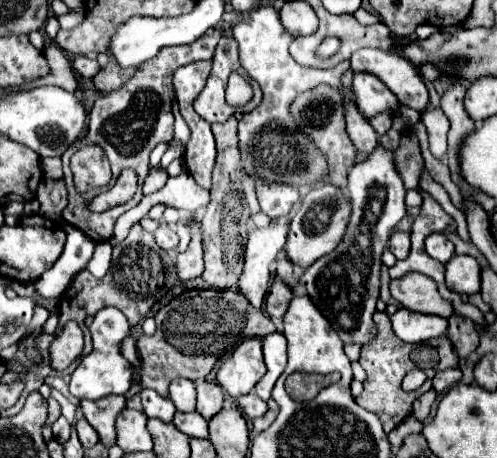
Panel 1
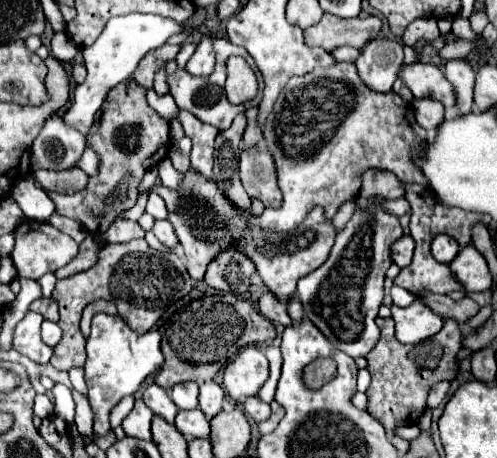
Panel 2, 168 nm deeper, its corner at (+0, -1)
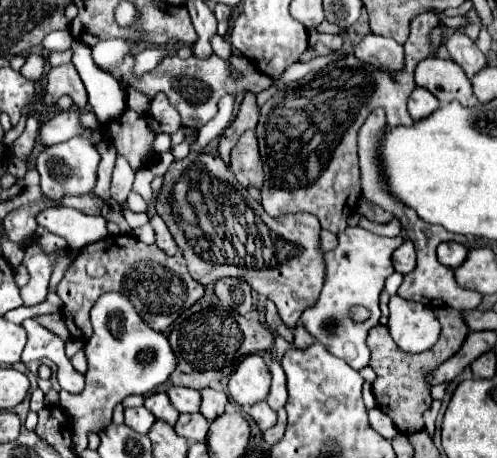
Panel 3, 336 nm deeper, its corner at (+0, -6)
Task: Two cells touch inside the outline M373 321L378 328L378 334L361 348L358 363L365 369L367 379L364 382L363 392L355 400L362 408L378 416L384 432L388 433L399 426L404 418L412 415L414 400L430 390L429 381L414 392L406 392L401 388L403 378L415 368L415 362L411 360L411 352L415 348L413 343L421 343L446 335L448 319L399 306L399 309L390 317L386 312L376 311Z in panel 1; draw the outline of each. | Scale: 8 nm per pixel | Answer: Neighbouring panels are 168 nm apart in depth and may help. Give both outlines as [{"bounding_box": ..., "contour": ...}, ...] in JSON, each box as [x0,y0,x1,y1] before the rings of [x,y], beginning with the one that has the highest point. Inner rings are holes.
[{"bounding_box":[390,307,448,343],"contour":[[[400,307],[390,316],[395,335],[408,343],[421,343],[446,335],[448,319]]]},{"bounding_box":[355,311,430,433],"contour":[[[376,311],[373,321],[378,328],[378,334],[376,338],[361,348],[358,363],[365,369],[367,379],[364,382],[363,392],[355,400],[362,408],[378,416],[384,432],[388,433],[399,426],[404,418],[412,415],[414,400],[430,390],[430,383],[426,382],[414,392],[406,392],[401,388],[403,378],[415,368],[415,362],[411,360],[411,352],[415,346],[413,343],[403,342],[395,335],[392,322],[386,312]]]}]

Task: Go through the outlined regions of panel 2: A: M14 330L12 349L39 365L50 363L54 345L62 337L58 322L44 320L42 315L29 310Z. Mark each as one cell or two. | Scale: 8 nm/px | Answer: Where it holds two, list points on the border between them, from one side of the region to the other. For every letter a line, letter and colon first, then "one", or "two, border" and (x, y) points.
A: two, border (43, 319), (40, 324), (40, 335), (42, 340), (52, 348)

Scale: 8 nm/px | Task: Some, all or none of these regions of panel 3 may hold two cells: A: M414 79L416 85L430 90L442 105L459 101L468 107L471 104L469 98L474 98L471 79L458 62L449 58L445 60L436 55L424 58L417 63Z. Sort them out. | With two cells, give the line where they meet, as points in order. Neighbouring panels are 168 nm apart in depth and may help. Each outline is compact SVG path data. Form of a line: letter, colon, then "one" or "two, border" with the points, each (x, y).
A: one

